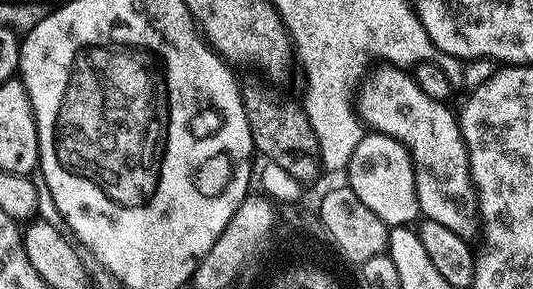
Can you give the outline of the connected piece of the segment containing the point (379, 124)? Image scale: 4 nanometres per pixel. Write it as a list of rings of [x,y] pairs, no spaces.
[[[380,64],[373,74],[366,73],[354,94],[354,107],[359,120],[365,127],[377,134],[388,134],[399,140],[416,165],[416,195],[420,213],[424,218],[438,220],[450,232],[472,240],[478,234],[478,211],[476,208],[476,189],[472,186],[472,173],[468,163],[468,149],[464,137],[460,135],[460,124],[455,113],[451,114],[445,103],[434,100],[418,88],[415,77],[407,69],[399,66]]]

